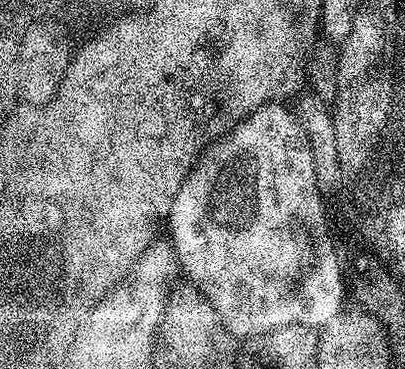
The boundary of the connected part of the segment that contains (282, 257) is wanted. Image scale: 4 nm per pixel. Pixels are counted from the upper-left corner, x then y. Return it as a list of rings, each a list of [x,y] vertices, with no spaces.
[[[277,105],[244,123],[240,131],[236,131],[228,139],[218,145],[213,145],[196,163],[196,171],[188,175],[188,183],[180,187],[180,195],[176,195],[176,203],[170,209],[169,220],[178,224],[182,232],[180,241],[180,261],[184,266],[185,276],[198,287],[197,292],[212,303],[212,307],[228,331],[236,335],[236,339],[243,343],[264,341],[268,337],[275,337],[289,329],[317,329],[329,330],[330,325],[344,311],[347,301],[351,300],[352,290],[348,279],[344,275],[344,263],[340,259],[340,247],[336,236],[335,226],[330,224],[330,216],[324,203],[324,195],[320,191],[320,183],[316,183],[316,143],[314,142],[314,126],[311,118],[301,113],[298,105]]]

